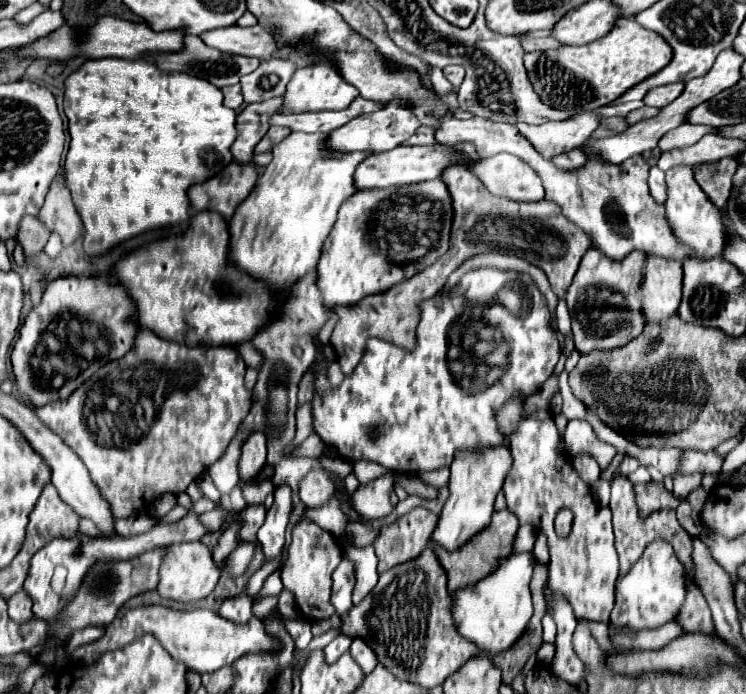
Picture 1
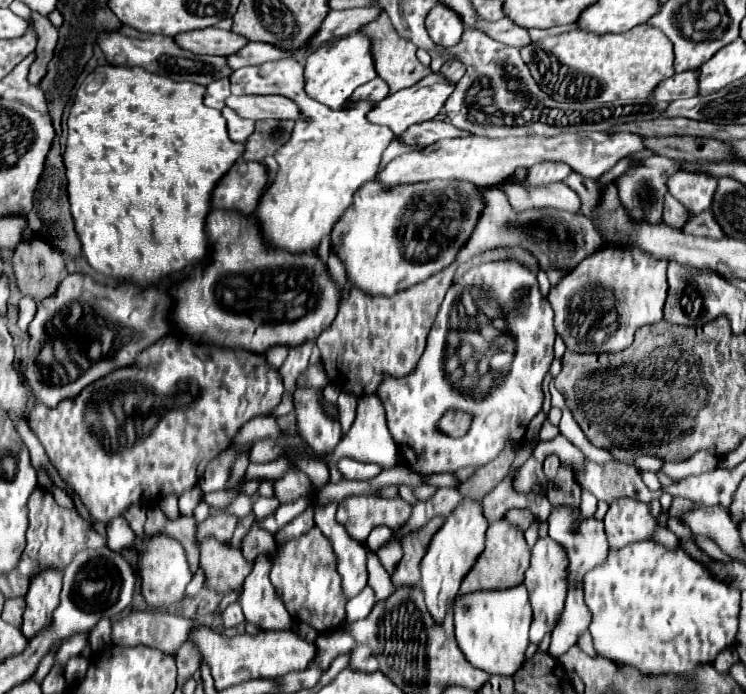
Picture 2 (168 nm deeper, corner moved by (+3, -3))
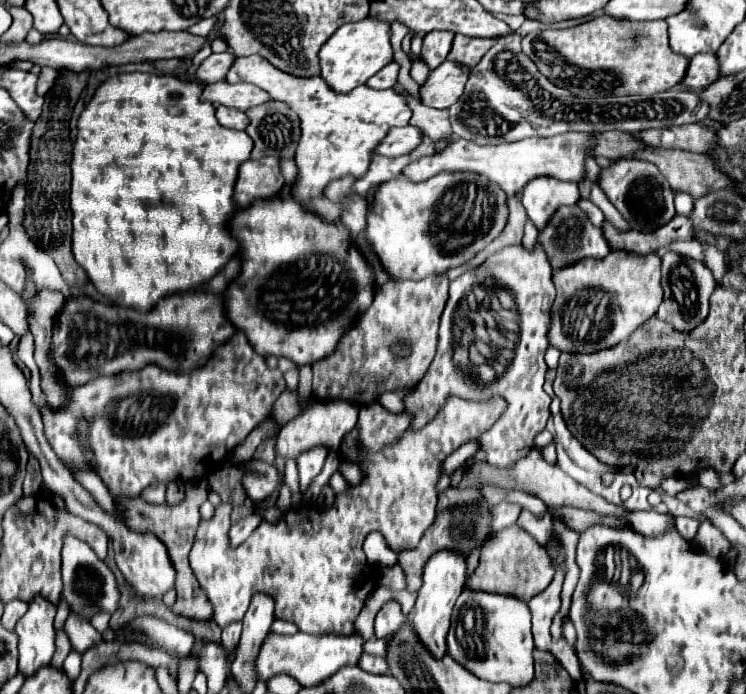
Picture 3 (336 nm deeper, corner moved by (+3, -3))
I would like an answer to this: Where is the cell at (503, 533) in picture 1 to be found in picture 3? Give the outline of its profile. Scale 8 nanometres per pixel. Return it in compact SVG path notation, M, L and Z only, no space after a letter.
M510 525L506 529L492 533L486 539L486 545L482 547L480 563L474 569L474 573L468 577L466 587L474 591L514 595L526 601L534 597L538 591L542 591L546 585L550 585L552 577L554 577L554 569L550 567L550 557L546 555L544 547L540 547L538 541L518 525Z

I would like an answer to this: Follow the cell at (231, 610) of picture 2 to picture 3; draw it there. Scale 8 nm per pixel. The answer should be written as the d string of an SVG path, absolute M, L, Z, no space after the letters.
M232 621L230 625L224 627L224 631L222 631L222 645L224 645L228 651L236 647L236 643L238 643L238 639L240 639L240 631L242 631L242 623L240 623L240 621Z

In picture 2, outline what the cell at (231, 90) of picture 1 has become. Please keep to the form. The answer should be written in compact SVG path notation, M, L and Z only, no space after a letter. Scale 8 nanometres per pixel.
M218 79L210 85L206 85L206 95L204 95L204 103L208 107L216 107L222 110L226 97L230 95L230 81L229 79Z

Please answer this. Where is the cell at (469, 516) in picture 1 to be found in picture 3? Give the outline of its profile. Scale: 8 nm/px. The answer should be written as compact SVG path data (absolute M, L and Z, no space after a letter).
M442 549L438 553L434 553L426 567L424 567L424 575L422 575L422 587L418 589L418 599L414 605L414 611L410 615L410 621L416 627L418 637L422 639L422 643L436 655L442 657L446 653L446 633L450 627L450 615L452 615L452 607L458 599L458 595L464 589L464 581L468 575L468 561L466 555L460 551L450 551L450 549Z

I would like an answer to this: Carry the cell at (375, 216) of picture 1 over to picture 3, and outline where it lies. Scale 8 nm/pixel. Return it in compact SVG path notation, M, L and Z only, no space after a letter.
M438 173L422 183L398 177L374 189L366 211L366 237L388 277L420 281L466 263L468 253L476 251L476 239L484 235L486 247L504 229L506 219L506 193L486 177Z

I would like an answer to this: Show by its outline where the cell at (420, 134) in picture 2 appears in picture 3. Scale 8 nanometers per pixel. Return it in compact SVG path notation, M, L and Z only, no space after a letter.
M414 125L396 127L394 131L390 131L390 135L386 135L384 143L378 145L376 153L386 157L400 157L412 153L420 143L422 143L422 131L418 127Z

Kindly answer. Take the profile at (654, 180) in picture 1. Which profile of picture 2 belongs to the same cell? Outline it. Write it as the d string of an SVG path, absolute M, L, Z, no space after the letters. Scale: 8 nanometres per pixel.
M666 195L664 201L664 221L668 221L670 227L678 227L678 229L682 229L688 223L688 211L670 195Z

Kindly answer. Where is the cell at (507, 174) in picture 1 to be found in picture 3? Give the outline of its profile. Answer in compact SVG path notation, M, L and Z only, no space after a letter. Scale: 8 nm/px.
M578 199L578 207L588 215L590 223L594 223L596 227L600 227L600 225L602 225L604 215L602 215L602 211L600 211L600 209L590 201L590 199Z

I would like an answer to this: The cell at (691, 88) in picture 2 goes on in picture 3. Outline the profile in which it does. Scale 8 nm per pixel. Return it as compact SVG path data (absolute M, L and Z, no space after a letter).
M716 53L714 55L694 55L694 59L690 59L688 71L682 79L682 87L686 87L688 91L702 91L704 87L708 87L710 83L714 83L718 79L718 59Z

